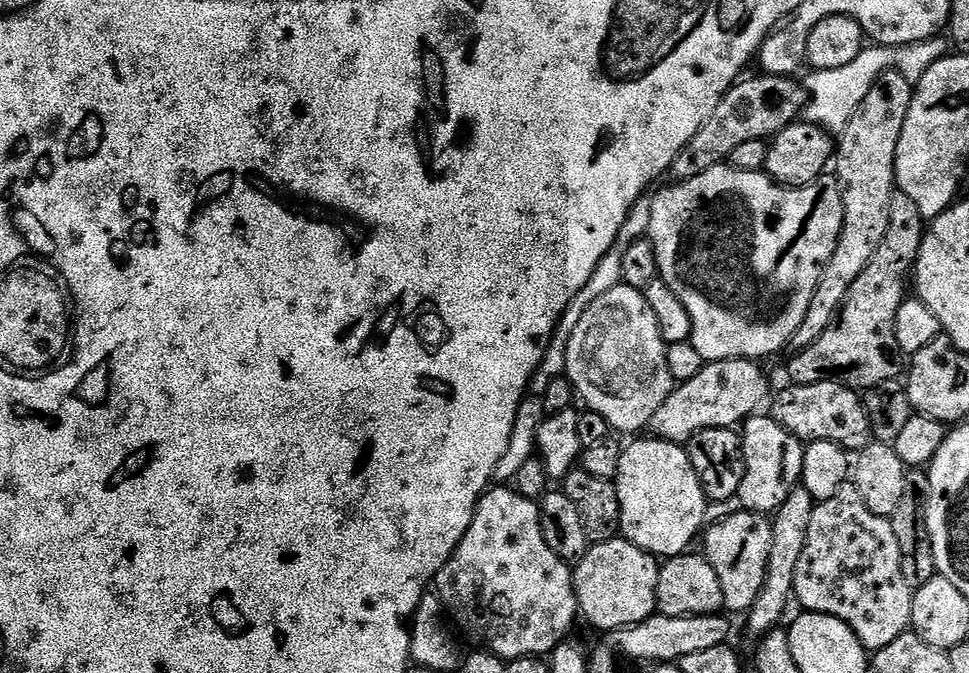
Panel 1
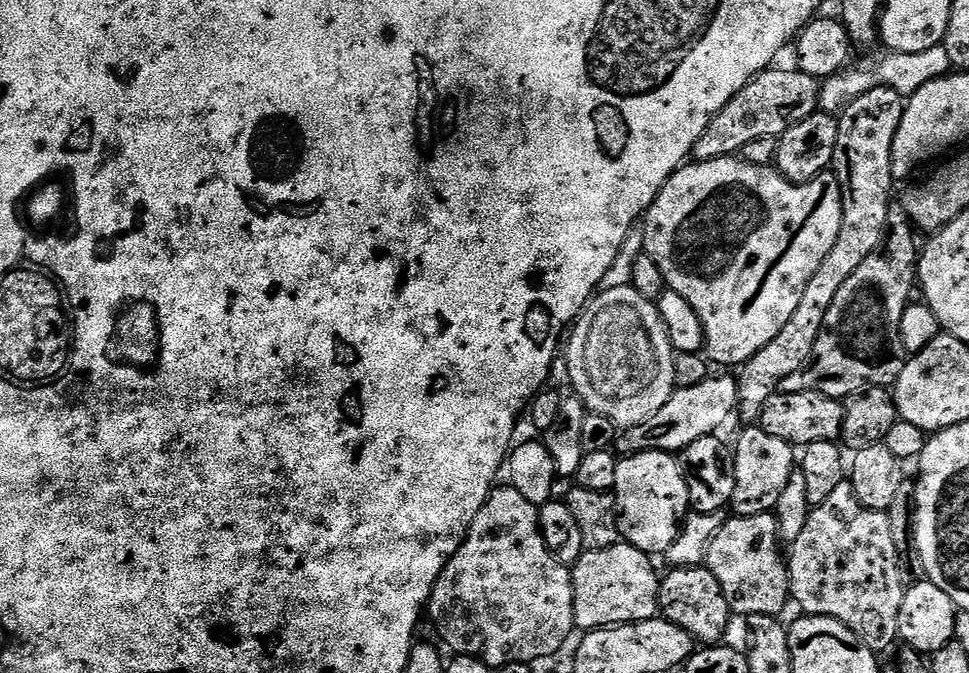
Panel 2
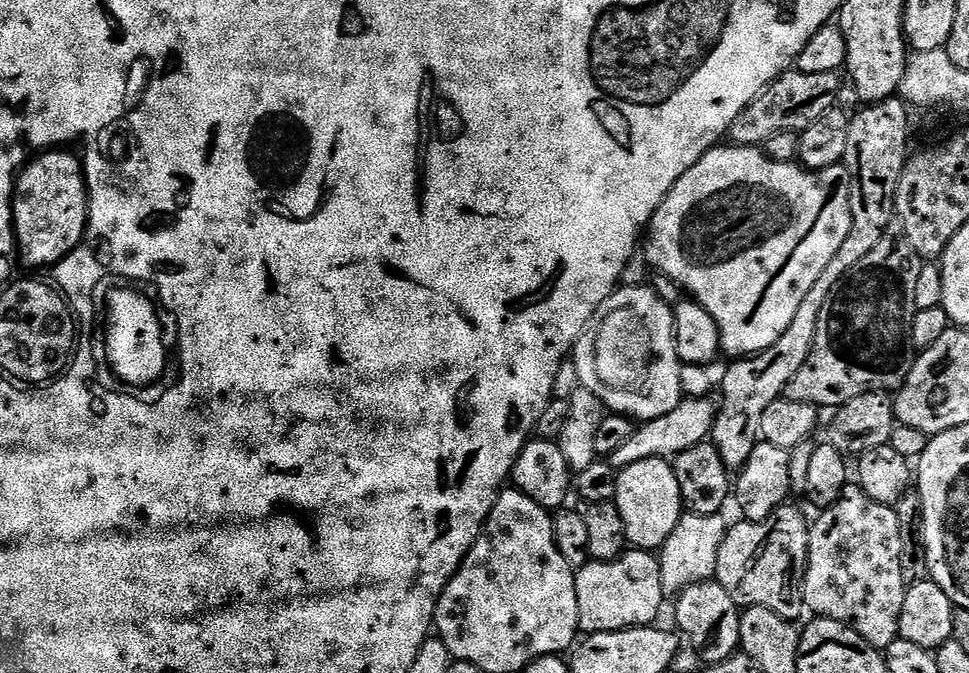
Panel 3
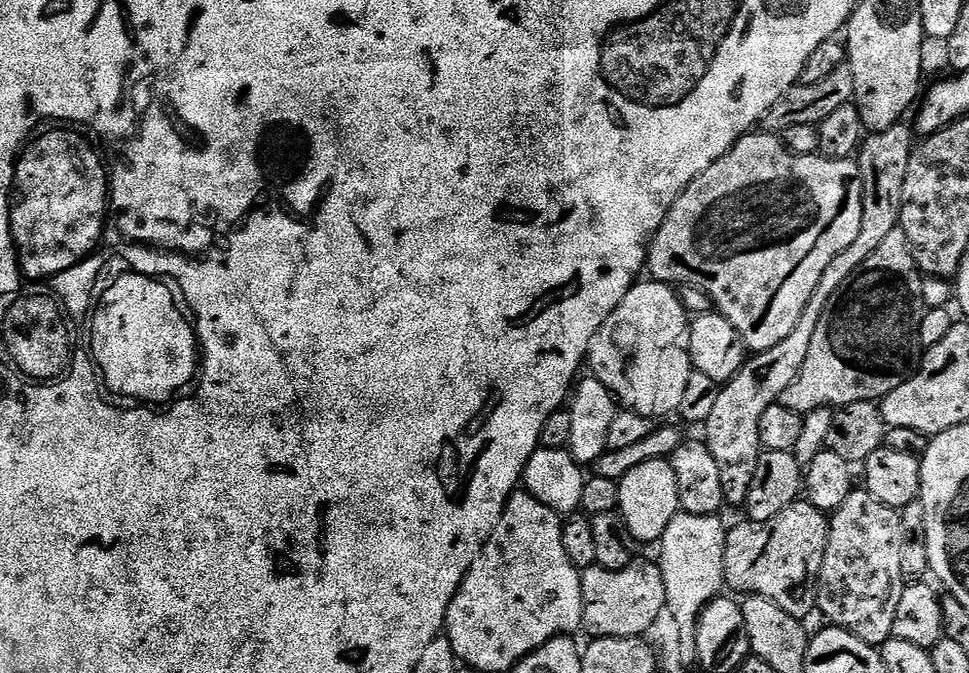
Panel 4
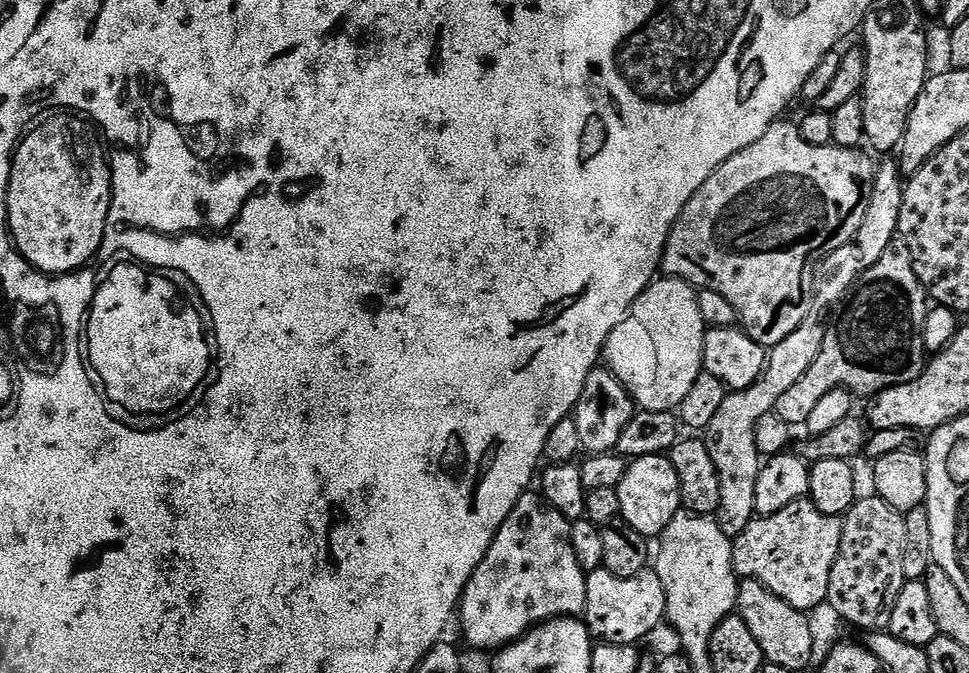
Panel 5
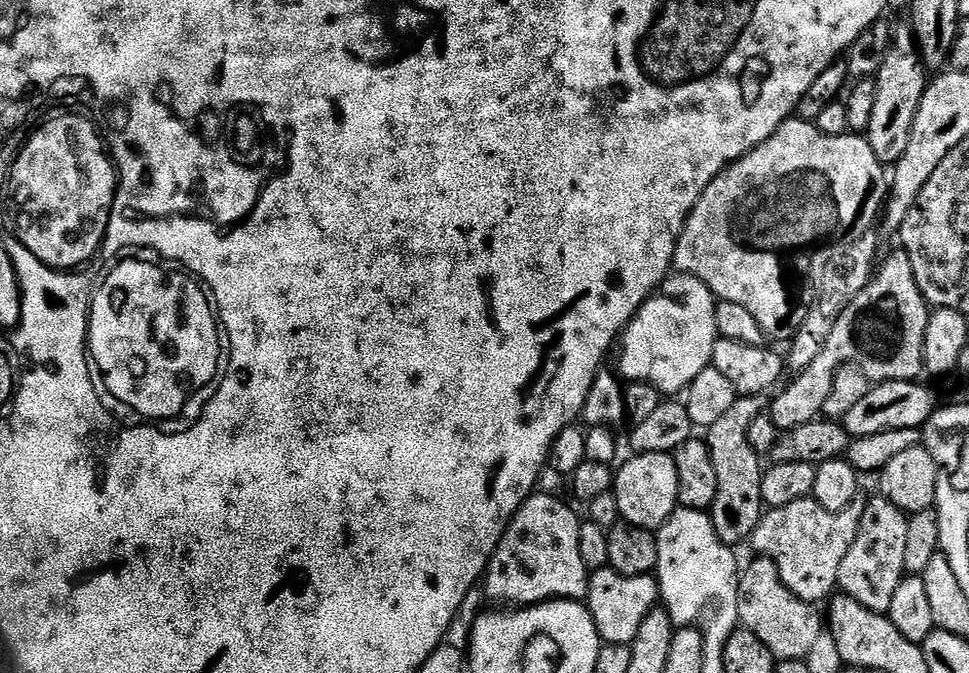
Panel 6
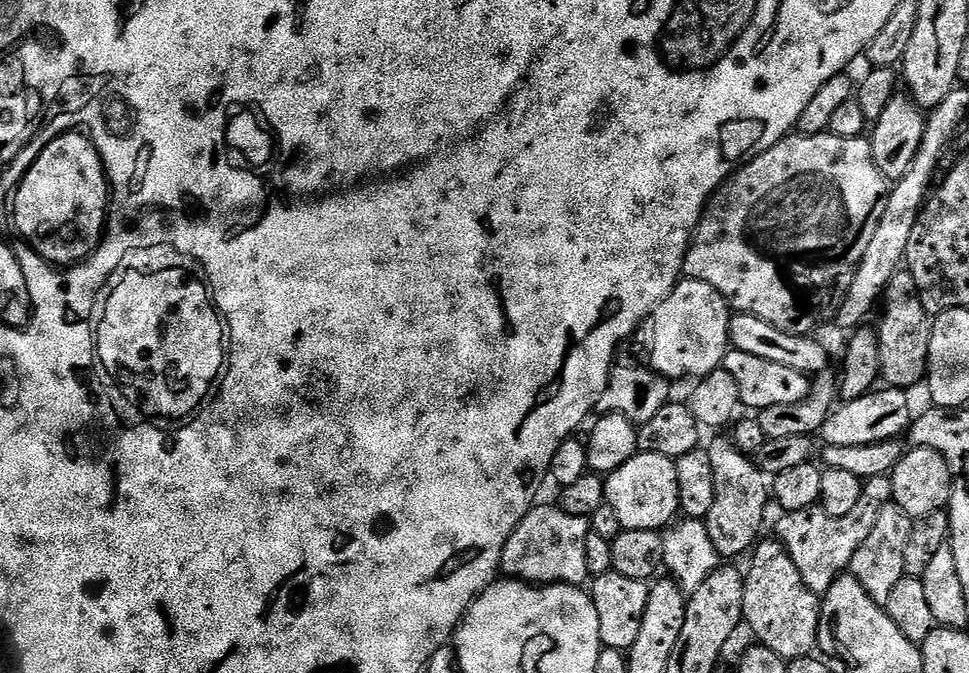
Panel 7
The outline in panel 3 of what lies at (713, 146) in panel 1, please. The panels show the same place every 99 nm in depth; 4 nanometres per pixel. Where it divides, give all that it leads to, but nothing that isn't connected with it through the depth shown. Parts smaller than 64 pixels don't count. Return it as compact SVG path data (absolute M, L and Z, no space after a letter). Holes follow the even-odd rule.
M789 70L783 72L776 81L768 88L763 88L734 118L734 122L728 128L727 139L733 145L742 148L755 148L762 146L774 134L786 134L787 132L801 133L804 129L810 127L822 114L826 114L831 108L837 107L840 96L840 72L831 72L830 74L806 74L799 70Z

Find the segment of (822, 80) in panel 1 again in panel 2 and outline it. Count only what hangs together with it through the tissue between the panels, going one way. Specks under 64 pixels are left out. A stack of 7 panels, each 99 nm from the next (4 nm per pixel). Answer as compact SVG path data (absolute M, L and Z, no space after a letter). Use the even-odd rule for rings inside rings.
M942 46L922 50L922 54L888 52L873 68L852 66L837 75L827 77L820 86L820 108L833 114L839 113L846 102L856 100L875 88L893 88L899 96L907 98L922 90L926 82L937 80L940 76L947 76L949 72L950 65L946 58L946 50Z

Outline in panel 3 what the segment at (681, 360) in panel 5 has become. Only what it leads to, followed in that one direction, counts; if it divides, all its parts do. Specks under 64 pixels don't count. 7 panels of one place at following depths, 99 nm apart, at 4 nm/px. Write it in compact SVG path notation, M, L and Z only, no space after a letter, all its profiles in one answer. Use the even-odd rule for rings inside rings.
M650 286L639 288L617 287L606 302L589 322L588 328L574 345L570 357L576 363L576 376L579 387L590 390L604 404L609 413L626 416L636 422L662 418L662 414L670 414L684 396L680 385L680 369L682 367L676 349L676 331L674 330L673 305L662 302L658 294Z

